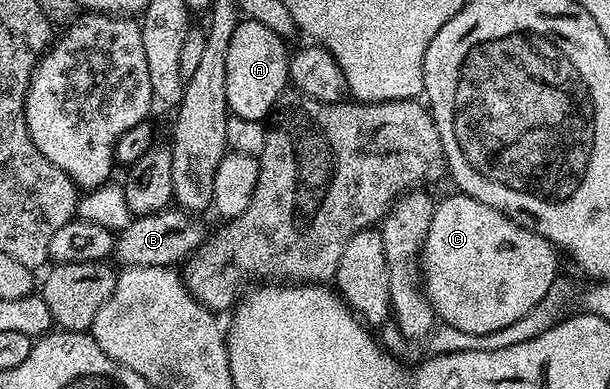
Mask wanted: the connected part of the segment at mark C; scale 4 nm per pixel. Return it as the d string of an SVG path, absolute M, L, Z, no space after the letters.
M463 194L455 195L446 197L444 201L441 199L437 203L430 222L430 230L426 234L424 245L420 248L418 276L422 281L422 291L424 297L430 302L432 311L435 312L439 323L454 326L454 330L466 330L466 334L494 334L498 330L510 326L510 322L518 322L518 318L524 316L530 310L534 310L534 306L538 306L538 302L542 302L542 298L546 298L550 286L555 284L558 279L556 271L560 268L561 257L558 255L558 249L550 241L534 234L529 228L514 223L510 218L506 218L506 214L494 210L494 206L486 206L486 202L478 202Z

